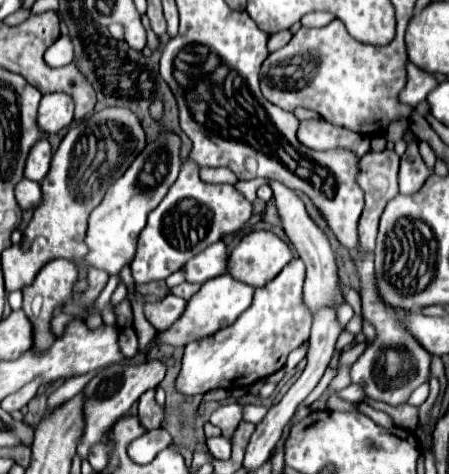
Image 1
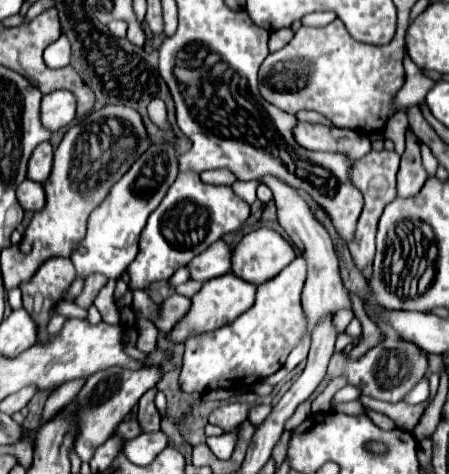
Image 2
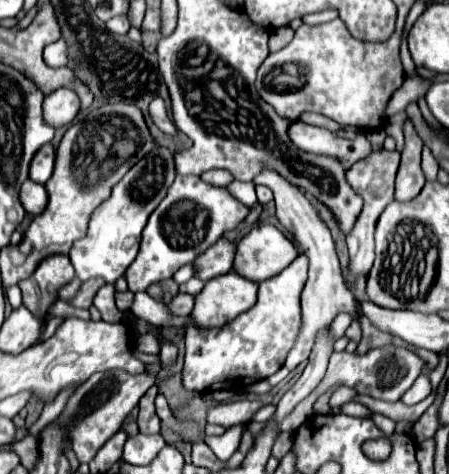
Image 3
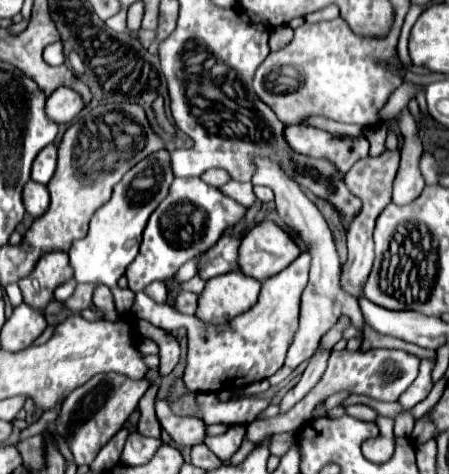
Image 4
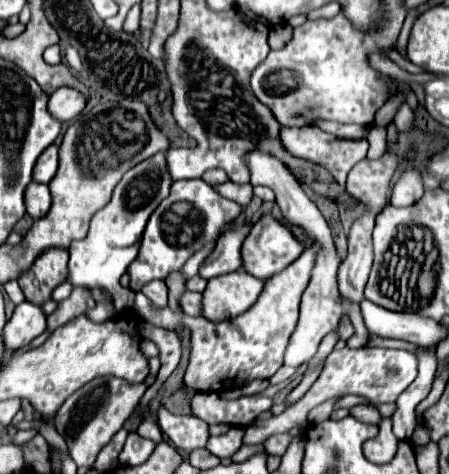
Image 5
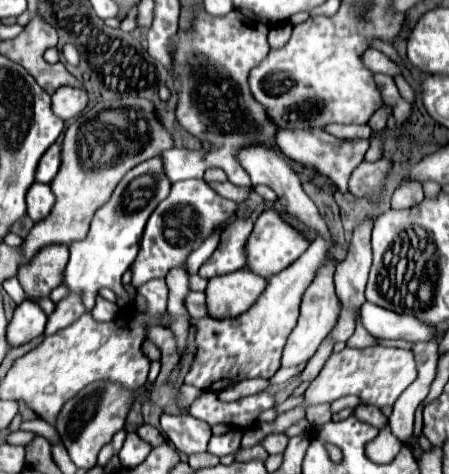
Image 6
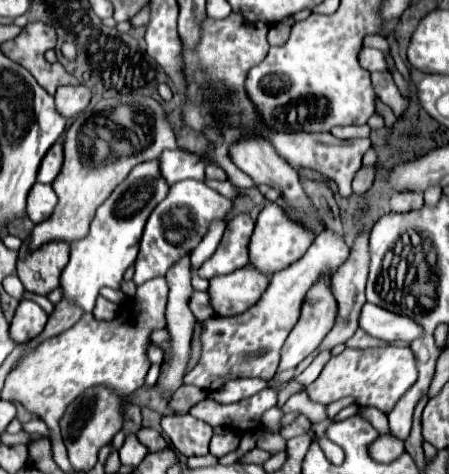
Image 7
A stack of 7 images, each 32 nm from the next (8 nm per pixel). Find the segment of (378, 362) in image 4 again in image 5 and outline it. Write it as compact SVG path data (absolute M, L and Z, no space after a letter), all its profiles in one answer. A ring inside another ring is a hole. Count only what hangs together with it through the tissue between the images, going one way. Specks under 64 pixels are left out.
M347 346L341 350L333 350L326 358L324 370L318 376L318 380L312 384L312 388L304 394L300 402L284 410L280 416L272 416L270 420L256 420L252 428L246 428L244 434L244 444L262 444L268 436L288 432L292 426L298 426L306 420L308 410L314 406L330 400L330 398L340 398L346 394L358 394L362 398L368 398L370 404L392 404L396 398L414 382L416 378L416 356L406 350L390 350L390 348L360 348L350 349L347 356Z

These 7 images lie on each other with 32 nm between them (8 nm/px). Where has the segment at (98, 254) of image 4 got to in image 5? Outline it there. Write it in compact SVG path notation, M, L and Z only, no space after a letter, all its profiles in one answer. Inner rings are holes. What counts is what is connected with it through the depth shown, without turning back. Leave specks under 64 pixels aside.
M156 154L150 160L144 160L136 164L132 170L128 170L124 178L118 182L118 186L114 188L112 200L94 214L88 236L80 242L70 244L70 262L68 262L66 280L74 288L82 286L90 292L96 288L110 290L117 311L132 308L134 292L120 286L120 276L128 270L128 266L136 258L144 226L150 214L156 210L156 206L168 196L170 184L172 184L172 178L168 176L164 154Z

